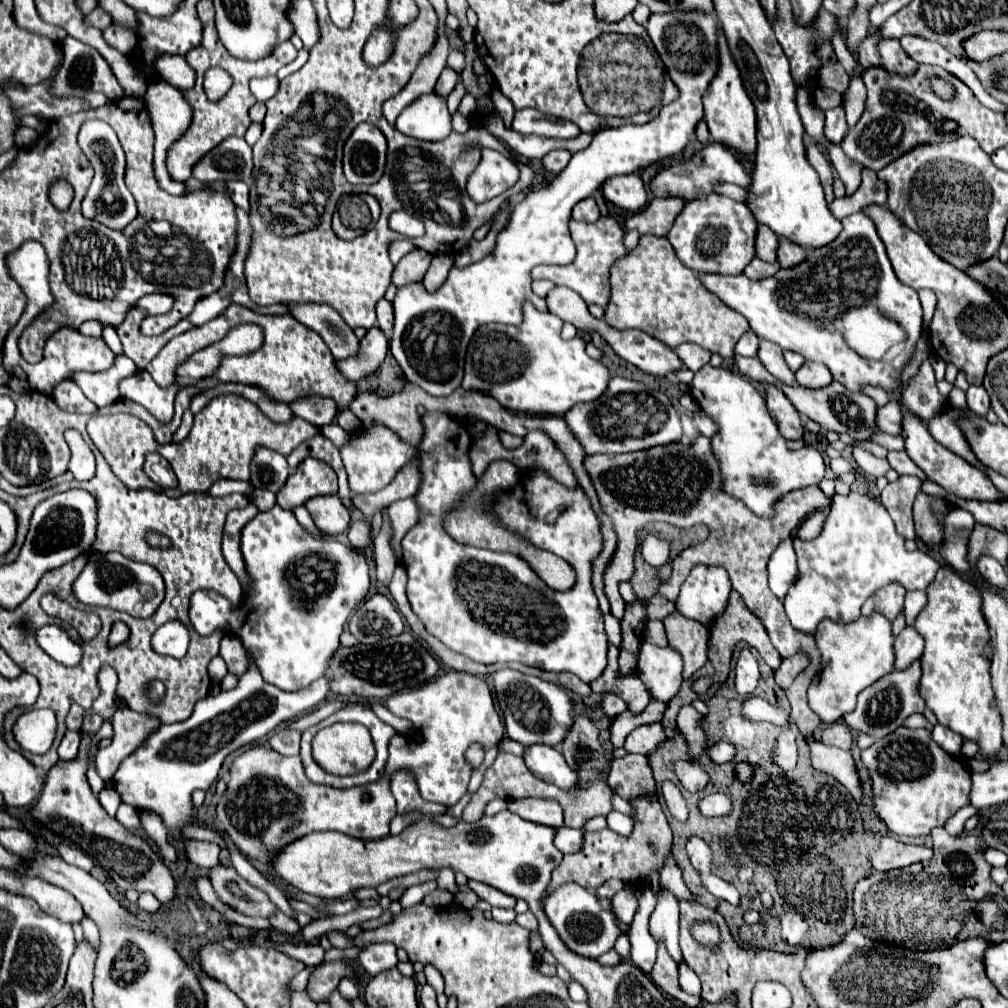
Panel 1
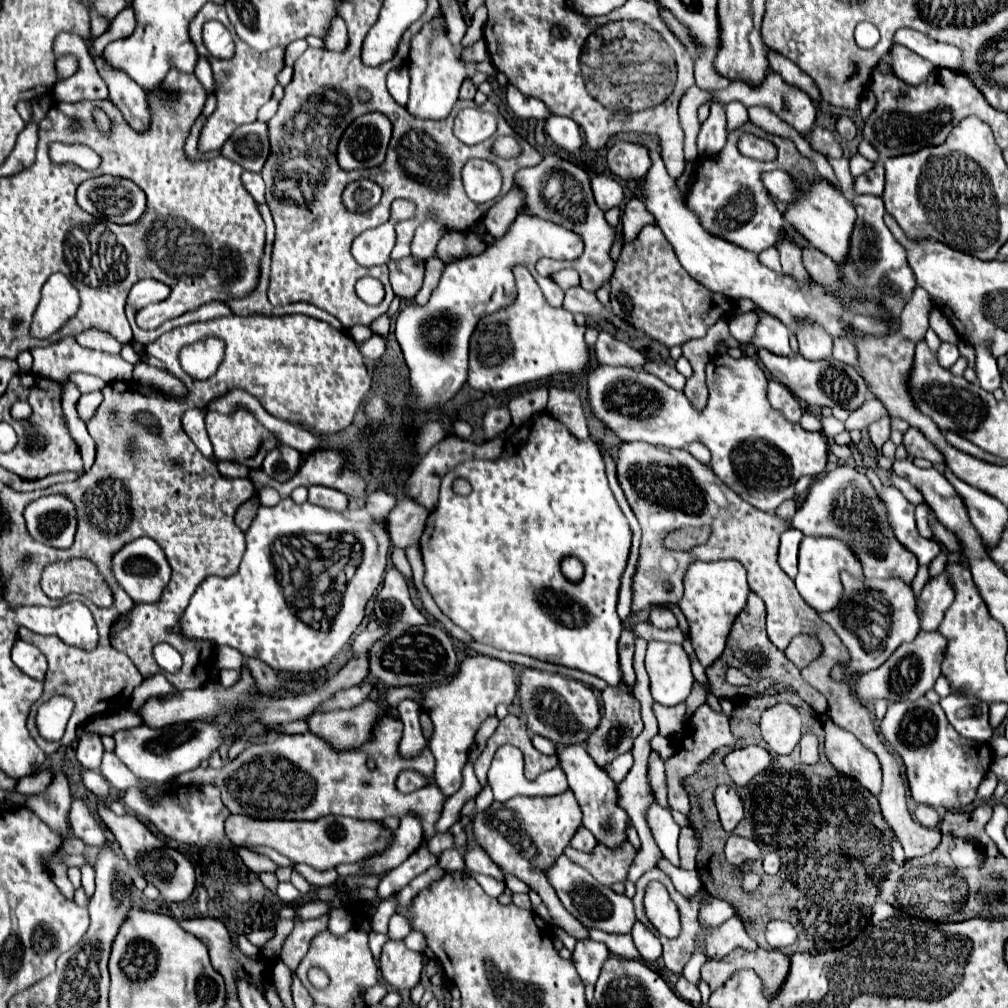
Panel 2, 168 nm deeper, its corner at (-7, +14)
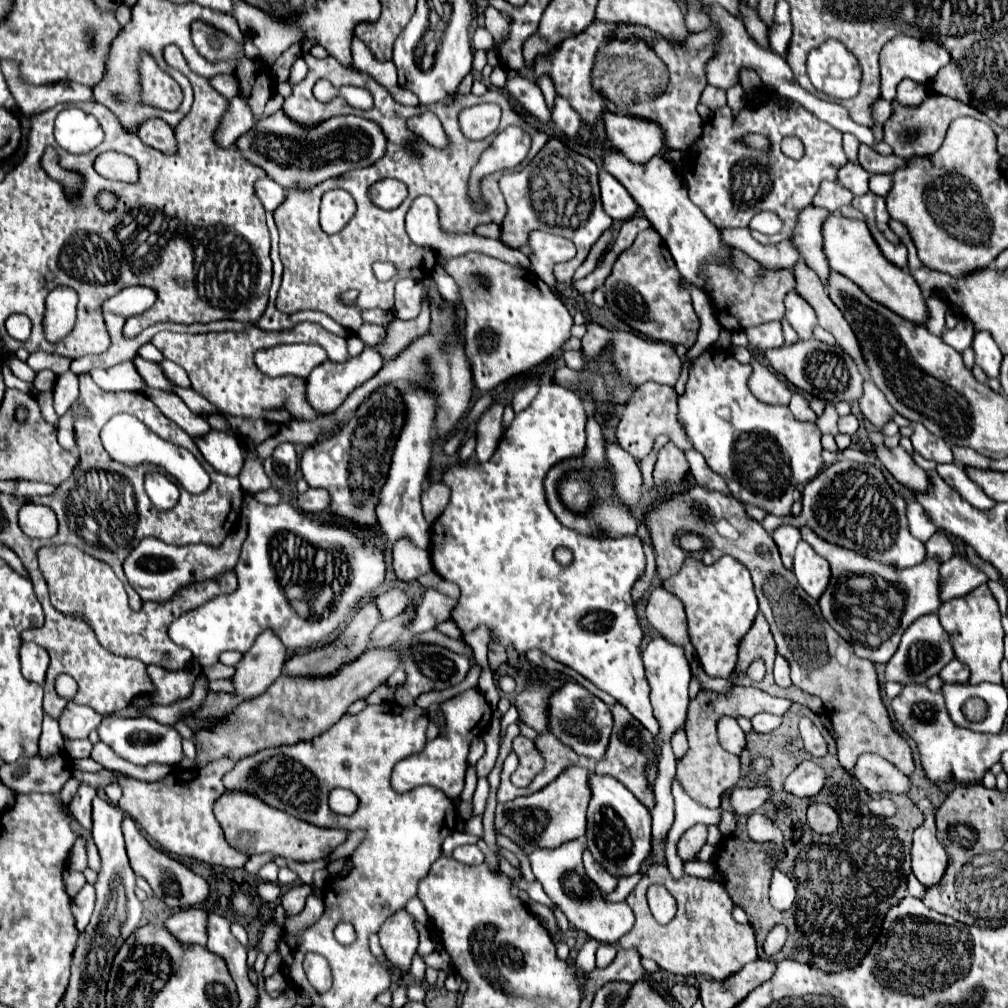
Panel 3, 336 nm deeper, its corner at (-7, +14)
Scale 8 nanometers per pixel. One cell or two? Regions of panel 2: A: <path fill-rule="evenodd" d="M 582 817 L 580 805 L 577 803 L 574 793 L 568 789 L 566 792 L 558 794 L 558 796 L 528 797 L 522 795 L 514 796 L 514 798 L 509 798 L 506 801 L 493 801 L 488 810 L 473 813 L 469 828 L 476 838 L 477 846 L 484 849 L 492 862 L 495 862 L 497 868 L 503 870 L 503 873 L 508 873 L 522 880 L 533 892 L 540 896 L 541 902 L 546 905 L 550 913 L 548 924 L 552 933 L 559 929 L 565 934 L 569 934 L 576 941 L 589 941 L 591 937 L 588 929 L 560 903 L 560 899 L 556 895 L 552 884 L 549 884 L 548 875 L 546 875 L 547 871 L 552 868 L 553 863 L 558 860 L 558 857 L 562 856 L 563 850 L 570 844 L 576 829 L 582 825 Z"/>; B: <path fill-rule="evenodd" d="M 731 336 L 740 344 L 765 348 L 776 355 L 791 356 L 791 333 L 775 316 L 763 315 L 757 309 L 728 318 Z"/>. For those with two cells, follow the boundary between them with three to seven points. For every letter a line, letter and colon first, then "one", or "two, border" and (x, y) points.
A: one
B: two, border (762, 314), (757, 321), (751, 343)

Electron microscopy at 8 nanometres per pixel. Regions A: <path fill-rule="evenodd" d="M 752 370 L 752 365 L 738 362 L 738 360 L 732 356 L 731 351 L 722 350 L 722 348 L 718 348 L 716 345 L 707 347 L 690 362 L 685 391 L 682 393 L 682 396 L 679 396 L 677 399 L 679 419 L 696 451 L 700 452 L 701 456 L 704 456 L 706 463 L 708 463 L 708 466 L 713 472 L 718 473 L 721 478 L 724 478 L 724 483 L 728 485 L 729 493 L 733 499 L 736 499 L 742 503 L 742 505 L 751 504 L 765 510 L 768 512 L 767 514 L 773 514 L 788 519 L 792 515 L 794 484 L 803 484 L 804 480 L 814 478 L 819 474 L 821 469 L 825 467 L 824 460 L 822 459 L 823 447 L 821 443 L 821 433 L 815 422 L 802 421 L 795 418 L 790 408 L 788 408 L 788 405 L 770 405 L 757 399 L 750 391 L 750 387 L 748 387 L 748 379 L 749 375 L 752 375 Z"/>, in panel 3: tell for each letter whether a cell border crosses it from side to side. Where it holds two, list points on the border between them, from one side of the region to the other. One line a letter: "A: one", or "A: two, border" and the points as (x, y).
A: one

